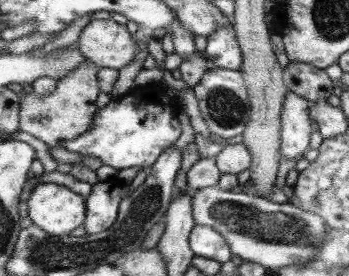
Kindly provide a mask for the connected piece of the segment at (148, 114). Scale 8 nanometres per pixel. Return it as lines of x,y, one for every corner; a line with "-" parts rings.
127,95
118,101
112,100
106,107
98,110
86,133
59,146
80,156
99,157
104,165
119,171
131,167
149,170
157,162
157,157
169,145
173,145
181,133
182,126
173,105
169,103
161,105
161,103
153,103
153,99
143,101
139,95
135,97

